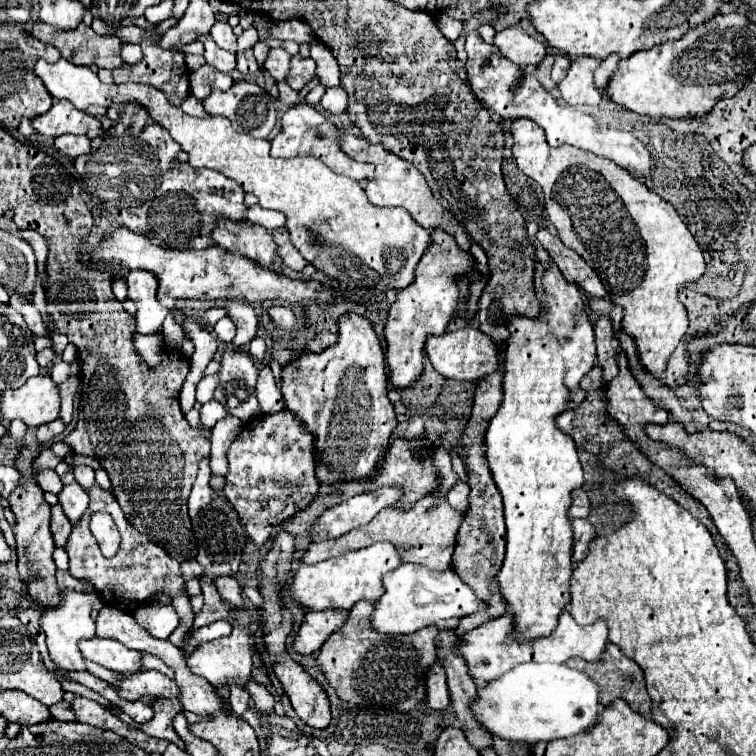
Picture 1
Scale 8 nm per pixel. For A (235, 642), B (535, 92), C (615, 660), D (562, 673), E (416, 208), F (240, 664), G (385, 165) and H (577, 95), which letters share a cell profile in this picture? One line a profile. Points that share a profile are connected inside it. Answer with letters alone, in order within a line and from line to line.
A F
B
C
D
E G
H

